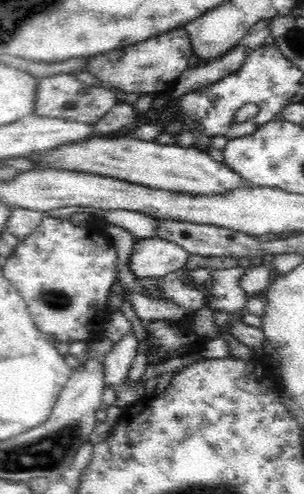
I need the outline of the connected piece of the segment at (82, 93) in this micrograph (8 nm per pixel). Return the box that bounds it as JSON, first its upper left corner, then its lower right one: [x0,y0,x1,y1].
[33,73,119,124]

